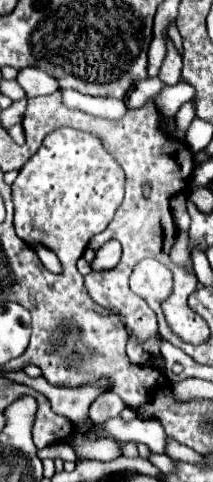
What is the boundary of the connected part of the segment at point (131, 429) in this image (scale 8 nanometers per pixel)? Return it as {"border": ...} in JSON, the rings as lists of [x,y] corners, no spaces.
{"border":[[[121,416],[107,420],[101,424],[111,436],[117,440],[131,440],[131,442],[143,442],[151,448],[153,454],[165,454],[167,446],[167,434],[163,426],[157,420],[141,420],[135,418],[131,422],[123,422]]]}

